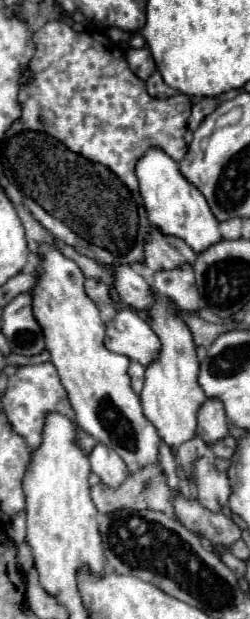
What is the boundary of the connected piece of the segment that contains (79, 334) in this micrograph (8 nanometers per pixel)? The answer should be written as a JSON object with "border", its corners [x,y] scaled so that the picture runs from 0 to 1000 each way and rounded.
{"border":[[[168,393],[152,399],[152,441],[144,441],[144,457],[120,467],[128,477],[128,506],[176,538],[184,564],[200,570],[200,583],[224,590],[240,616],[256,628],[272,632],[272,645],[304,674],[304,683],[368,703],[384,712],[408,712],[416,719],[440,719],[504,748],[512,761],[536,764],[536,758],[568,758],[568,751],[592,748],[632,748],[632,696],[624,690],[576,674],[568,654],[552,648],[552,638],[520,628],[520,609],[512,609],[512,590],[520,580],[472,570],[440,570],[416,561],[416,519],[400,512],[392,493],[344,477],[336,470],[336,441],[320,431],[256,415],[224,399]]]}

